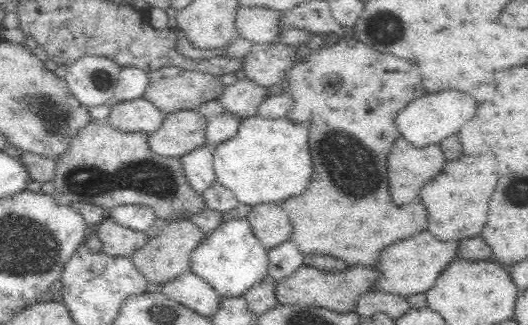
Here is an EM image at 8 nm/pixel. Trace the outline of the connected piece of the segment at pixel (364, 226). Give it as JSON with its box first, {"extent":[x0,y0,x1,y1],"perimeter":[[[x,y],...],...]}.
{"extent":[280,38,429,267],"perimeter":[[[349,38],[349,40],[339,40],[335,43],[332,48],[322,48],[317,51],[312,51],[307,44],[294,45],[291,46],[295,51],[297,51],[297,61],[295,66],[291,70],[285,72],[285,78],[280,81],[280,85],[283,91],[289,92],[289,94],[295,97],[295,106],[291,110],[287,117],[289,120],[293,120],[297,123],[305,122],[309,124],[309,142],[311,142],[311,154],[313,154],[313,164],[315,164],[315,180],[311,182],[309,194],[311,198],[307,196],[307,192],[295,197],[288,198],[281,202],[283,209],[289,213],[291,221],[293,221],[293,234],[291,234],[291,241],[295,241],[299,245],[299,249],[306,254],[330,254],[331,256],[336,256],[347,263],[347,267],[353,265],[369,265],[371,267],[376,267],[379,264],[379,256],[383,254],[385,248],[389,248],[393,242],[401,240],[402,238],[413,236],[419,231],[425,230],[427,228],[427,222],[429,220],[429,211],[425,207],[425,203],[421,201],[420,198],[415,199],[413,202],[404,204],[403,206],[393,203],[393,197],[391,197],[391,191],[389,188],[389,177],[387,174],[387,158],[393,143],[397,138],[401,137],[401,129],[397,127],[395,123],[395,117],[402,112],[404,108],[413,100],[415,97],[421,96],[425,90],[421,86],[421,76],[415,68],[415,62],[413,60],[401,60],[397,56],[391,56],[391,54],[385,54],[385,52],[379,52],[375,48],[369,48],[367,44],[357,40],[357,38]]]}

